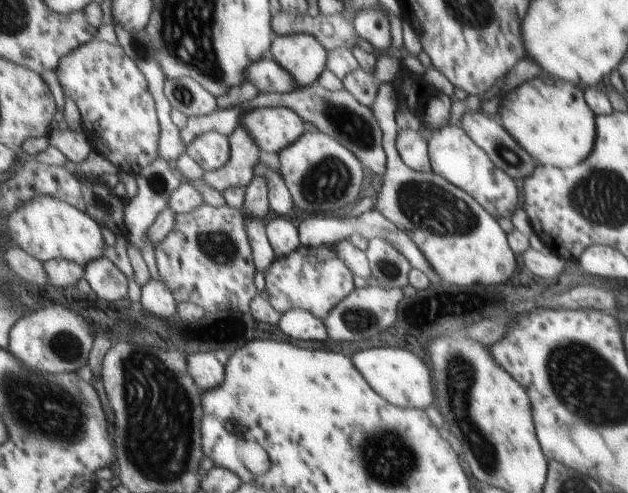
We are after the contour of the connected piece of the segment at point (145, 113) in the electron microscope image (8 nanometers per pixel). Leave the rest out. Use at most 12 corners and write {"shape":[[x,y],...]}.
{"shape":[[96,39],[63,59],[66,95],[119,169],[160,155],[142,68]]}

